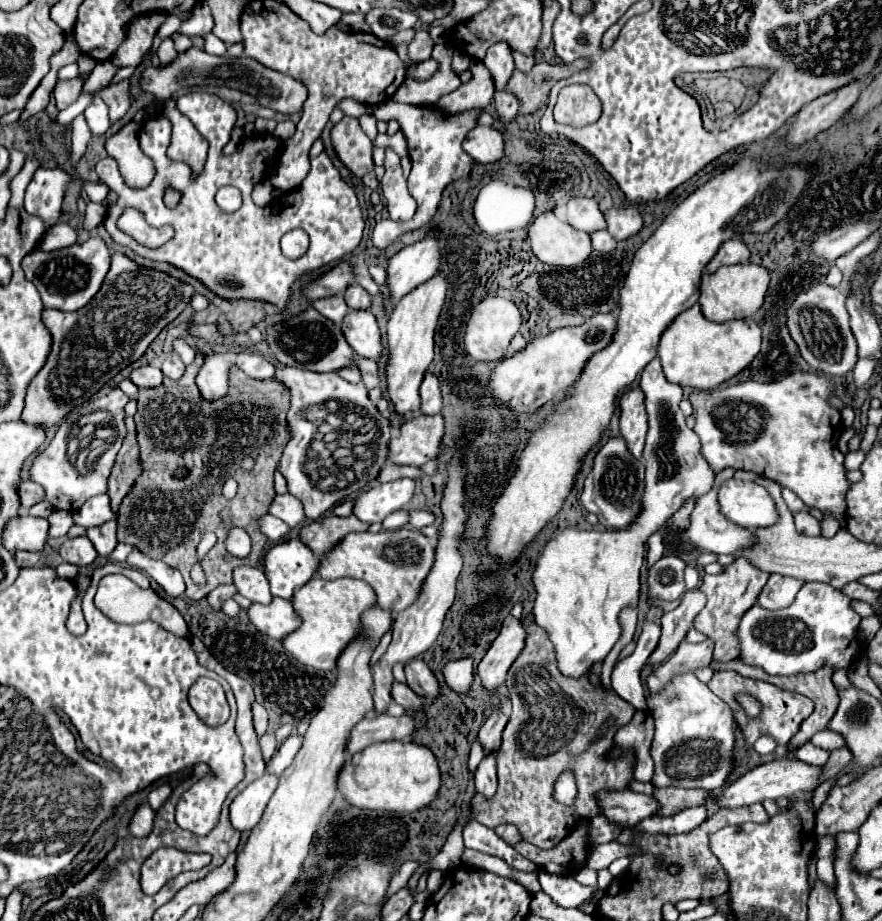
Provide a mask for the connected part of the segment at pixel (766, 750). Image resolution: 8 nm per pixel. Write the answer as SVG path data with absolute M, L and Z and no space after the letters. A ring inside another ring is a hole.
M762 736L762 738L754 744L754 750L756 750L758 754L770 754L774 748L776 748L776 742L774 742L774 738L770 738L770 736Z

